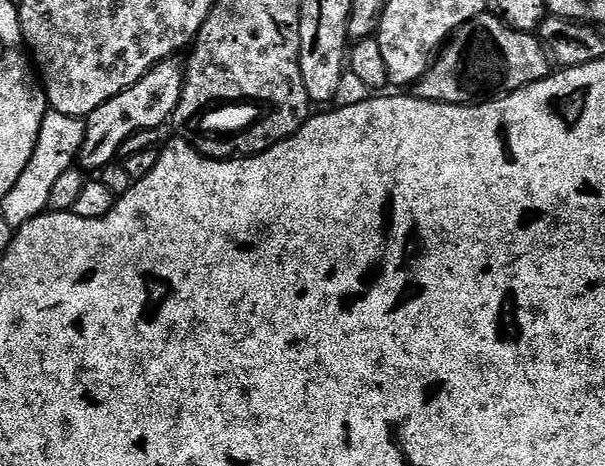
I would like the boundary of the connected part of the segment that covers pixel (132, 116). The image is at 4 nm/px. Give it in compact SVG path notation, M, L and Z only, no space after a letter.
M171 57L159 63L139 83L124 89L116 97L104 101L100 109L96 109L85 120L86 132L84 141L78 150L77 166L87 173L101 173L110 163L119 158L119 151L129 138L146 128L161 128L161 123L171 122L176 105L180 101L182 86L186 80L186 72Z

